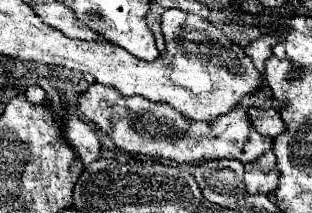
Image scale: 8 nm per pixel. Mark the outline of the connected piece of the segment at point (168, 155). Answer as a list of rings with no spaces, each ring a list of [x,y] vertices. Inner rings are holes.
[[[94,82],[86,92],[82,92],[76,100],[76,110],[82,118],[100,128],[120,150],[174,160],[174,162],[200,162],[210,158],[234,158],[242,164],[248,164],[260,158],[264,152],[272,150],[274,140],[268,136],[260,136],[254,132],[252,124],[248,124],[248,108],[282,108],[282,102],[272,96],[268,86],[260,88],[260,92],[252,92],[240,102],[240,108],[232,108],[228,116],[220,116],[220,120],[212,120],[212,124],[200,124],[196,120],[184,120],[170,104],[152,104],[142,96],[120,96],[116,88],[108,88],[104,84]]]

